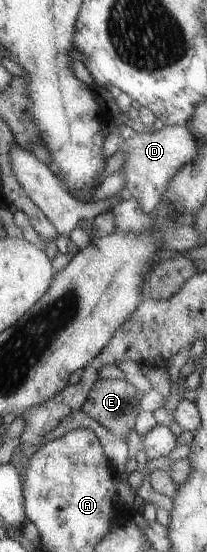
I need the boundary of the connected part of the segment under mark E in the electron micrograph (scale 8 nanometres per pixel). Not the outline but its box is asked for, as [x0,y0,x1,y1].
[80,379,145,439]

